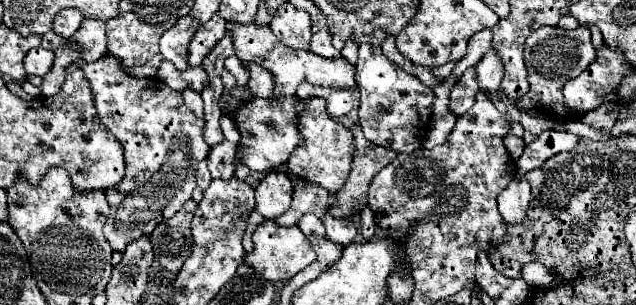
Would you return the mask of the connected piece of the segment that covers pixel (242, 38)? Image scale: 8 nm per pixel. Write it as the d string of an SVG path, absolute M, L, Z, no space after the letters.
M227 21L227 33L233 39L233 47L235 47L235 57L243 59L243 61L255 61L261 67L265 67L275 81L273 87L273 99L279 97L289 97L295 95L297 85L307 81L311 85L321 85L321 87L341 87L341 89L355 89L355 67L351 63L347 63L347 59L323 59L311 51L295 51L291 47L283 47L281 41L277 41L277 37L271 33L271 29L259 29L259 25L247 23L247 25L239 25L235 21Z

